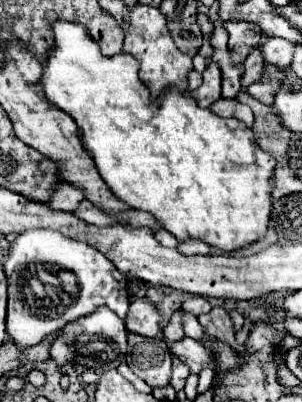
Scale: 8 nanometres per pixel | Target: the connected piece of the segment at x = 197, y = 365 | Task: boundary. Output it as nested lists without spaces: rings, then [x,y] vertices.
[[[185,337],[183,341],[177,341],[177,343],[173,345],[173,353],[175,353],[177,359],[181,359],[181,361],[189,367],[189,371],[195,373],[195,375],[199,375],[205,365],[211,365],[211,367],[215,369],[215,361],[211,359],[211,353],[209,353],[203,345],[199,345],[195,339],[191,339],[191,337]]]

